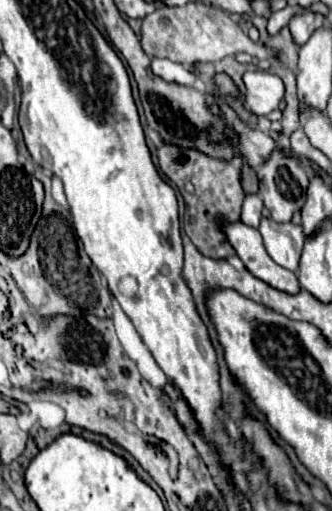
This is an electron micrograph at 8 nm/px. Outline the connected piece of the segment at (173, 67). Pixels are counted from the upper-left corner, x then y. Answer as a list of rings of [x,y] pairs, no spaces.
[[[155,58],[151,62],[151,68],[157,76],[161,76],[165,82],[175,82],[175,84],[183,84],[183,86],[193,86],[193,82],[197,80],[197,76],[185,68],[179,62],[171,62],[171,60],[161,60]]]

